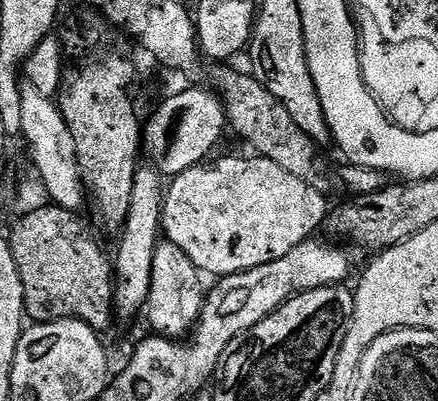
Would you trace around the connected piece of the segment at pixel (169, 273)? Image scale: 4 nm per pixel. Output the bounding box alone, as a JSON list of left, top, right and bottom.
[146,238,205,341]

